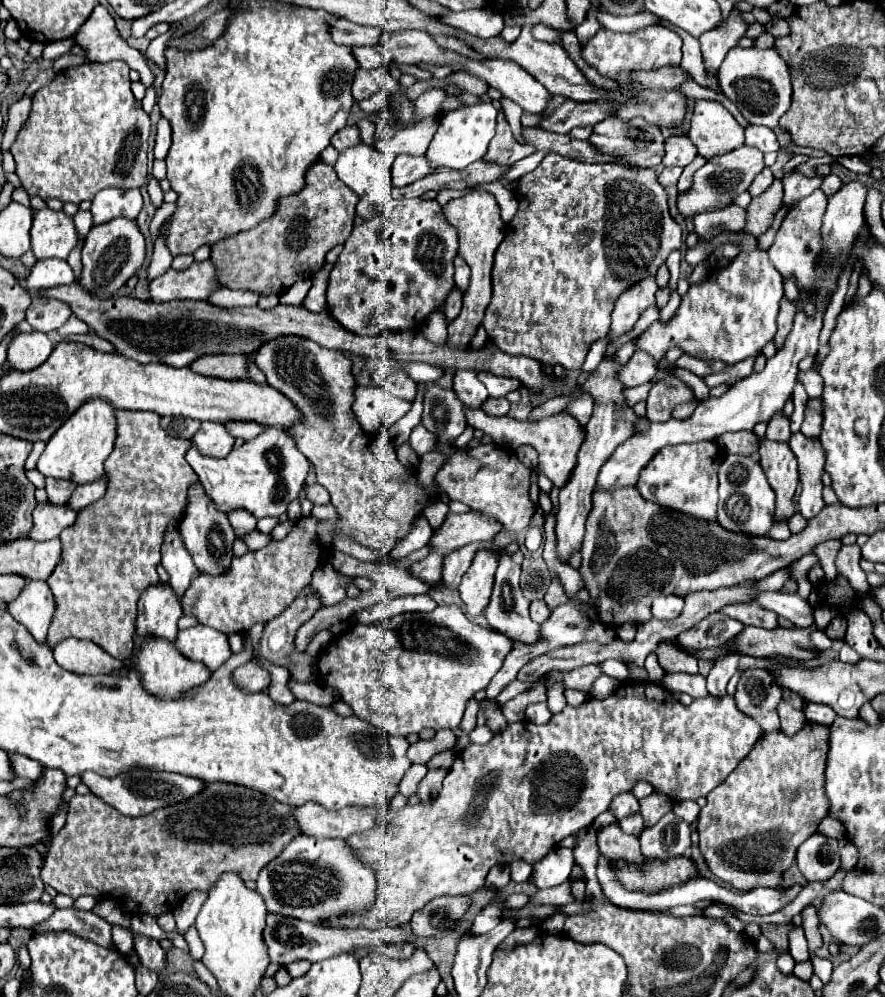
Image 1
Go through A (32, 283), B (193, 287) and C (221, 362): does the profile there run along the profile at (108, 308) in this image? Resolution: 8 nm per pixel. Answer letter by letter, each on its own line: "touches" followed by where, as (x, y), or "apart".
A: touches (51, 288)
B: touches (178, 299)
C: touches (216, 353)

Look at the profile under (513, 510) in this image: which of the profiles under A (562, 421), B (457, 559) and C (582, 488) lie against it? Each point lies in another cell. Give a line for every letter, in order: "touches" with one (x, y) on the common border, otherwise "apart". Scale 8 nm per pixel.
A: touches (501, 446)
B: apart
C: apart

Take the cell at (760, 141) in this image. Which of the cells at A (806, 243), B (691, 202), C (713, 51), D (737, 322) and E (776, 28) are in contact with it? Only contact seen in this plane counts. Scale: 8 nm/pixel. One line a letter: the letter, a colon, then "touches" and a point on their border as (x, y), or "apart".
A: apart
B: touches (754, 147)
C: apart
D: apart
E: apart

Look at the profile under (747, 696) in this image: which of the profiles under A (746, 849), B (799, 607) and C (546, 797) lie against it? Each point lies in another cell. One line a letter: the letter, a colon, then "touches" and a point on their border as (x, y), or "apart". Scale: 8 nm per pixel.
A: touches (771, 732)
B: apart
C: touches (747, 715)

